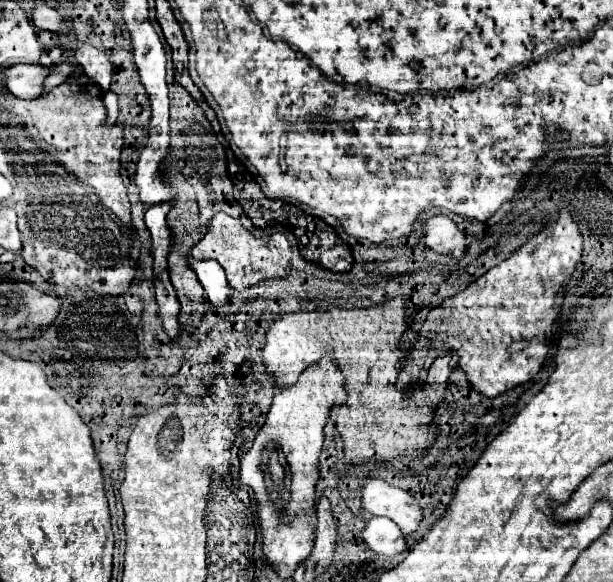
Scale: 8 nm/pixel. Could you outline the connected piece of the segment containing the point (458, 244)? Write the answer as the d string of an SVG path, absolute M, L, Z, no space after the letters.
M436 215L424 223L424 245L440 255L450 255L454 261L464 257L464 233L446 215Z

